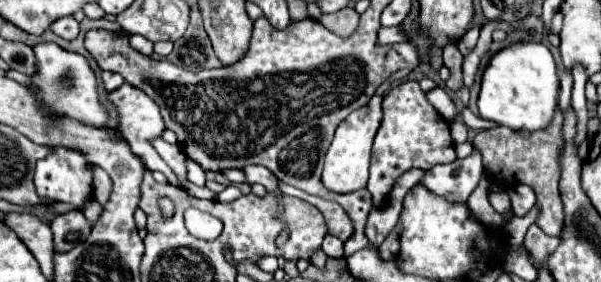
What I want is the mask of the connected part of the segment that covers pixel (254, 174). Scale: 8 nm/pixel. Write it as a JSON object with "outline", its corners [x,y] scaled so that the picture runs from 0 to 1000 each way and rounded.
{"outline":[[[409,589],[406,603],[406,624],[409,624],[409,645],[433,645],[443,660],[443,674],[453,674],[456,688],[466,688],[463,674],[463,652],[459,652],[459,624],[446,603],[446,596],[436,596],[436,589]]]}

